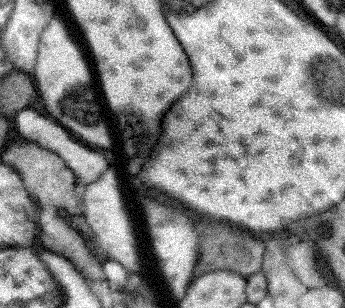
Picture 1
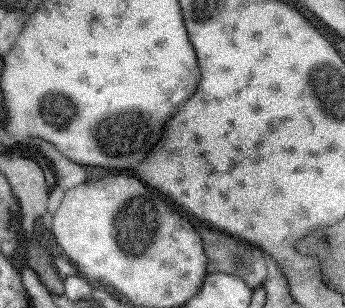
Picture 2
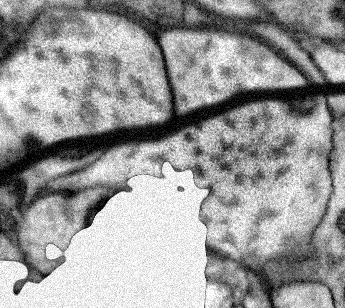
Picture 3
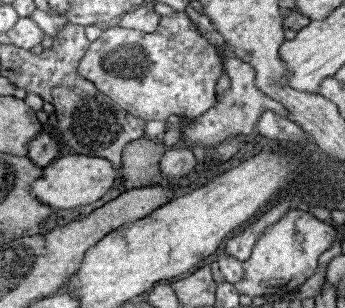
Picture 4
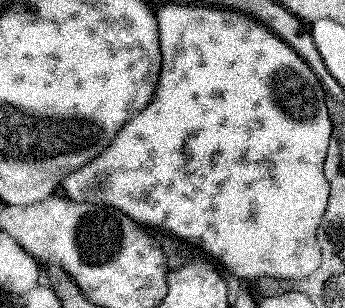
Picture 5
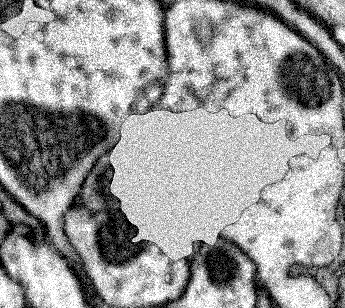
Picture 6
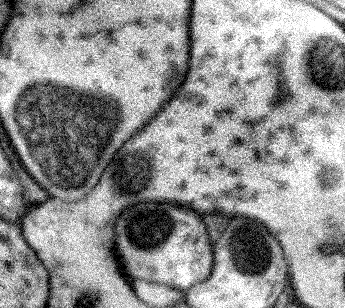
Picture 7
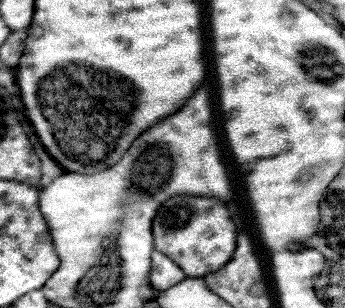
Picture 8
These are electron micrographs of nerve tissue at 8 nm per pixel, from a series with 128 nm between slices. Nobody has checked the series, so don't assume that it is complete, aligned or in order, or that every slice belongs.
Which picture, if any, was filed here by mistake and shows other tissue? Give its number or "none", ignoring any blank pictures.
4

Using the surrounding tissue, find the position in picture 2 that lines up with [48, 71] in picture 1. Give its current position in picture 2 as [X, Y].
[28, 83]

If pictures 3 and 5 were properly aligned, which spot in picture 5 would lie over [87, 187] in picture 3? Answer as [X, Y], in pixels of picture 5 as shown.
[87, 192]

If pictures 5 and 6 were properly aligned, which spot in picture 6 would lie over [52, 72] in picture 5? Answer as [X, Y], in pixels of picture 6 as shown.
[67, 71]

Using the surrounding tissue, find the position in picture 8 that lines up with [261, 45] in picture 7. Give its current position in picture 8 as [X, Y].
[251, 45]

